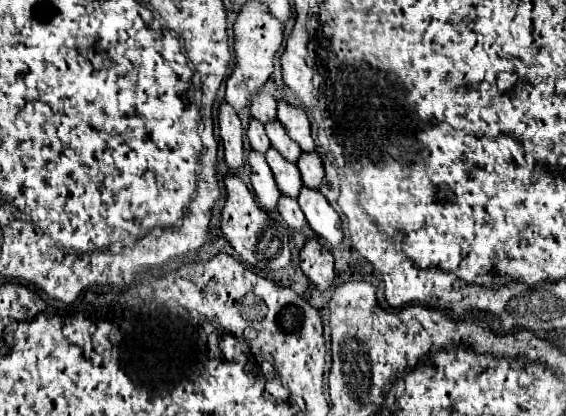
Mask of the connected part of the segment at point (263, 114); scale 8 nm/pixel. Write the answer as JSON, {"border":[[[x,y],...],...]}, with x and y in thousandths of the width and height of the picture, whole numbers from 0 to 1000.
{"border":[[[456,221],[442,236],[442,269],[449,284],[463,288],[463,298],[488,284],[488,236],[470,221]]]}

